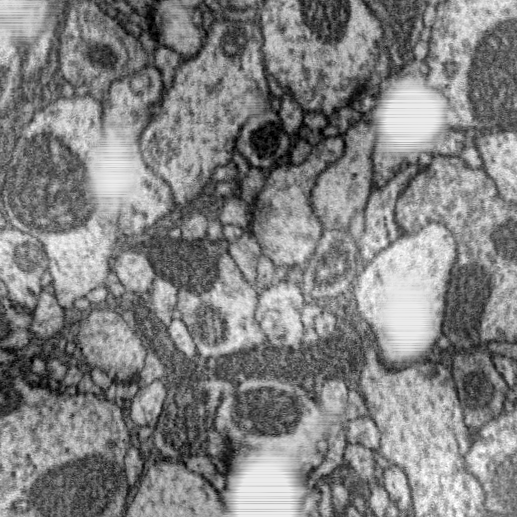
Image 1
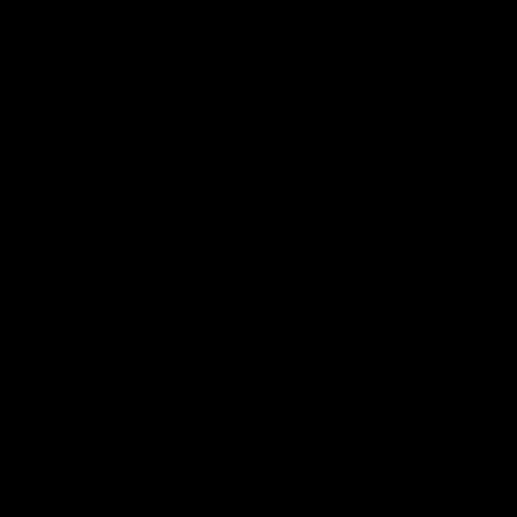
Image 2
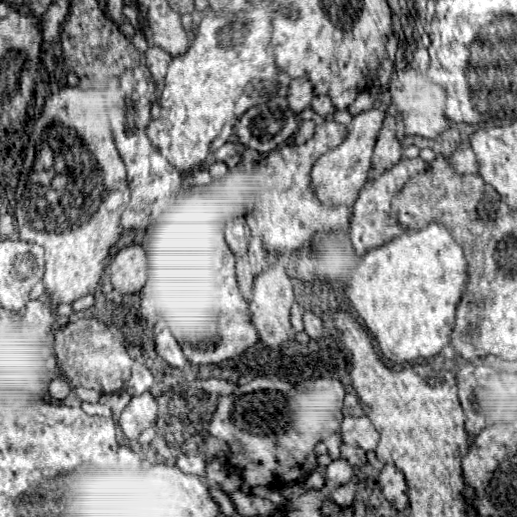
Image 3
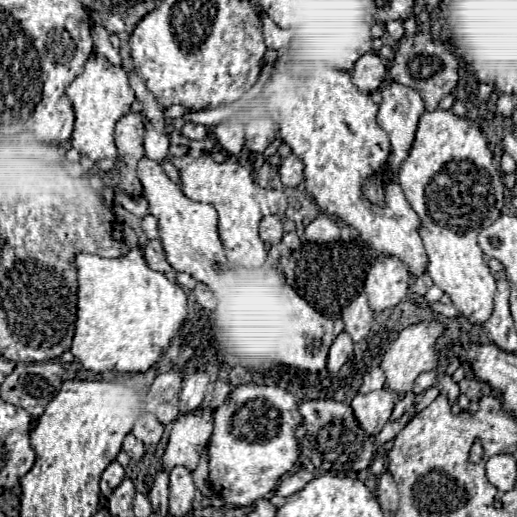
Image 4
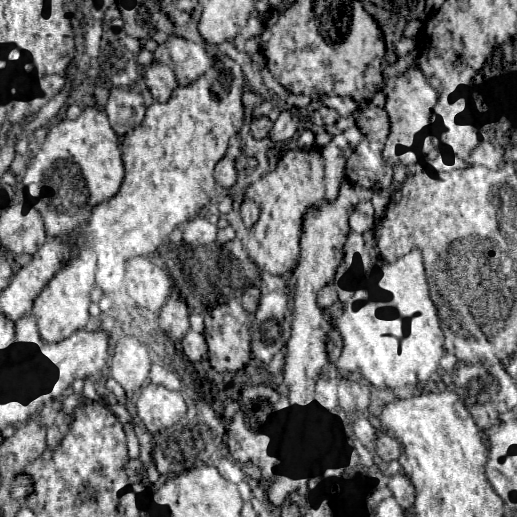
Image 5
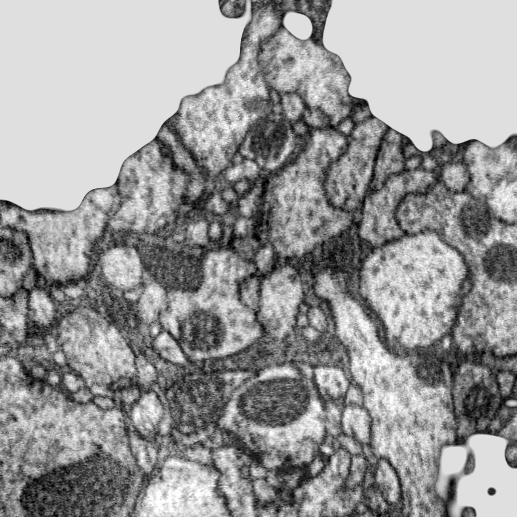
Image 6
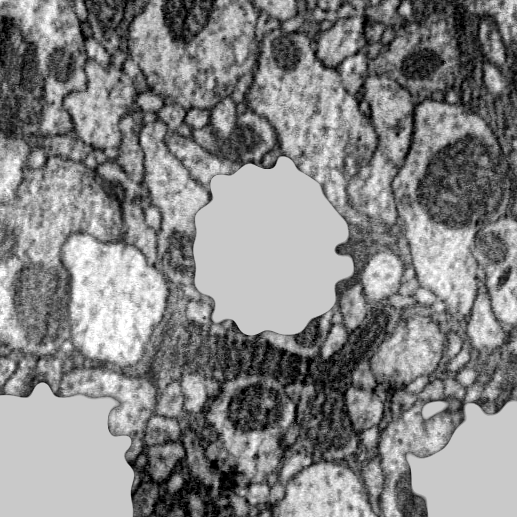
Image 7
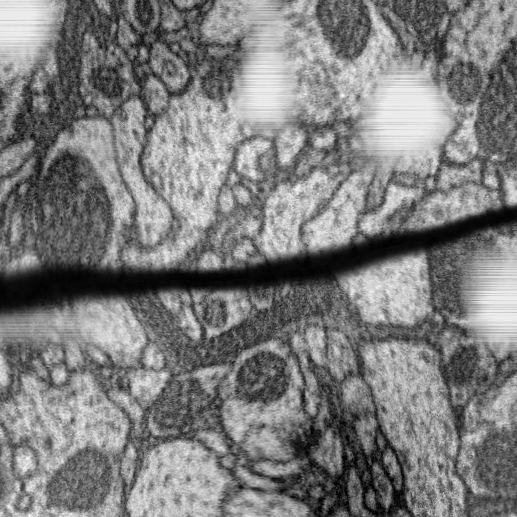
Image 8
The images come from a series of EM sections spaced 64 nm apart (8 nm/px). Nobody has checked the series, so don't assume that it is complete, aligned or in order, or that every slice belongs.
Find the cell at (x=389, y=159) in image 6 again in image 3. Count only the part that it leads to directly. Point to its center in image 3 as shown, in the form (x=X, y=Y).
(x=388, y=152)

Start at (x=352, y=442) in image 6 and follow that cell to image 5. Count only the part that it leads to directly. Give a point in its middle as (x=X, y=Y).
(x=389, y=449)

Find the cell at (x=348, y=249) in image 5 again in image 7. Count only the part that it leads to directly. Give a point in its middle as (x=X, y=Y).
(x=135, y=232)

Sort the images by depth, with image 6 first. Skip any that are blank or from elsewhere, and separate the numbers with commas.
6, 3, 1, 7, 8, 4, 5

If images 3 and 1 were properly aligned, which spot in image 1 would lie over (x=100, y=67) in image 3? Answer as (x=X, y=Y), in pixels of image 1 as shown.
(x=100, y=70)

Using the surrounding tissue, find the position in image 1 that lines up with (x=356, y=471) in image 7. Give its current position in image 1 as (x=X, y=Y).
(x=148, y=469)

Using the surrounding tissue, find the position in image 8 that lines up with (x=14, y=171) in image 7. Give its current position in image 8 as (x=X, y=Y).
(x=505, y=197)

